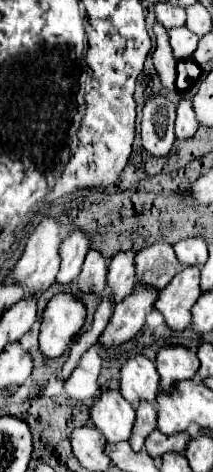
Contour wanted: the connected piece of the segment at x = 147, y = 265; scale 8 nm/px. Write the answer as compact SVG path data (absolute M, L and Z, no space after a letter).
M149 245L137 253L137 279L141 283L153 285L157 289L167 287L167 283L177 275L181 263L173 253L173 245Z

